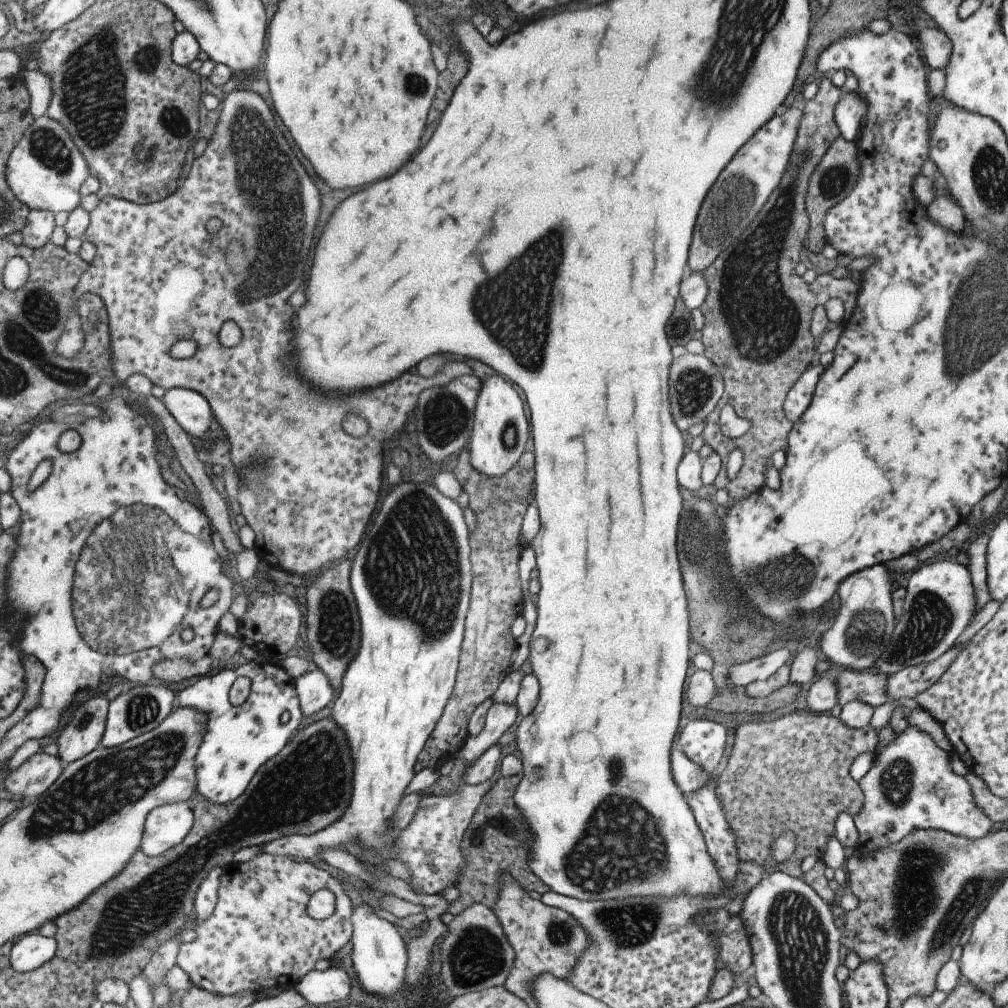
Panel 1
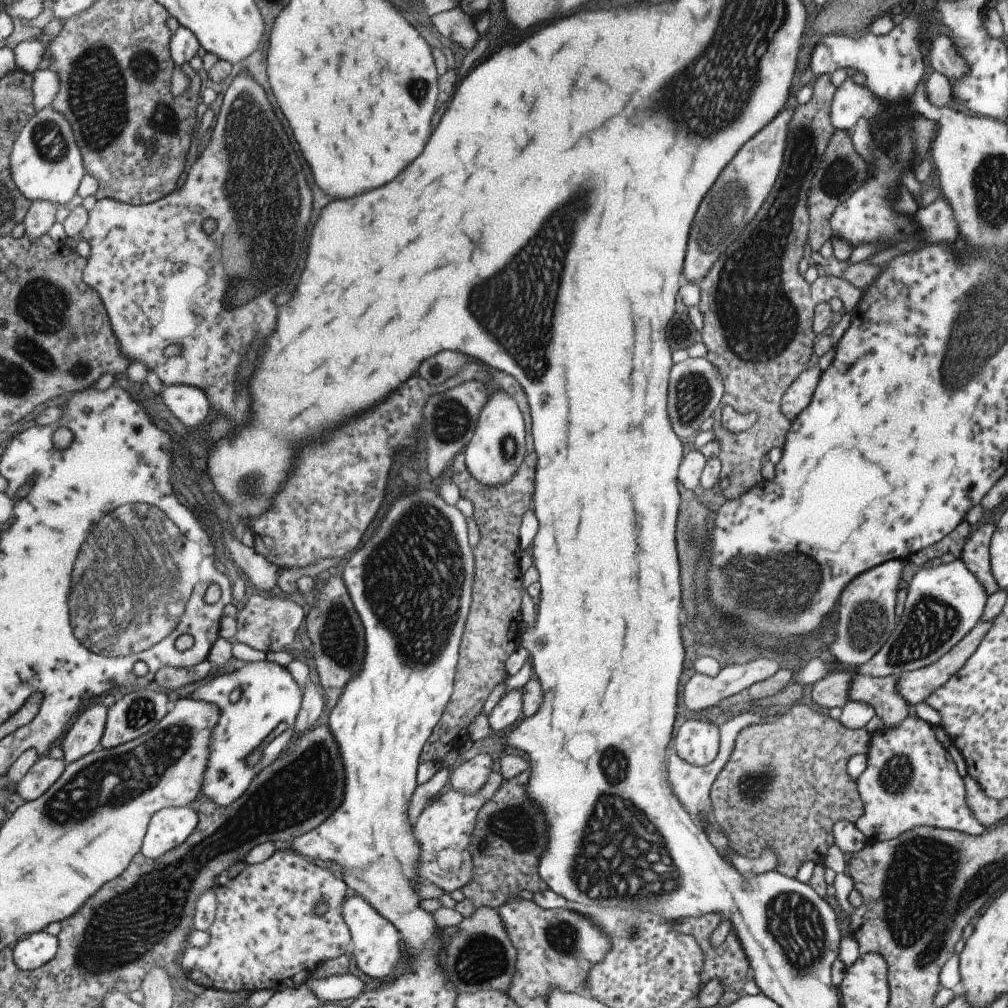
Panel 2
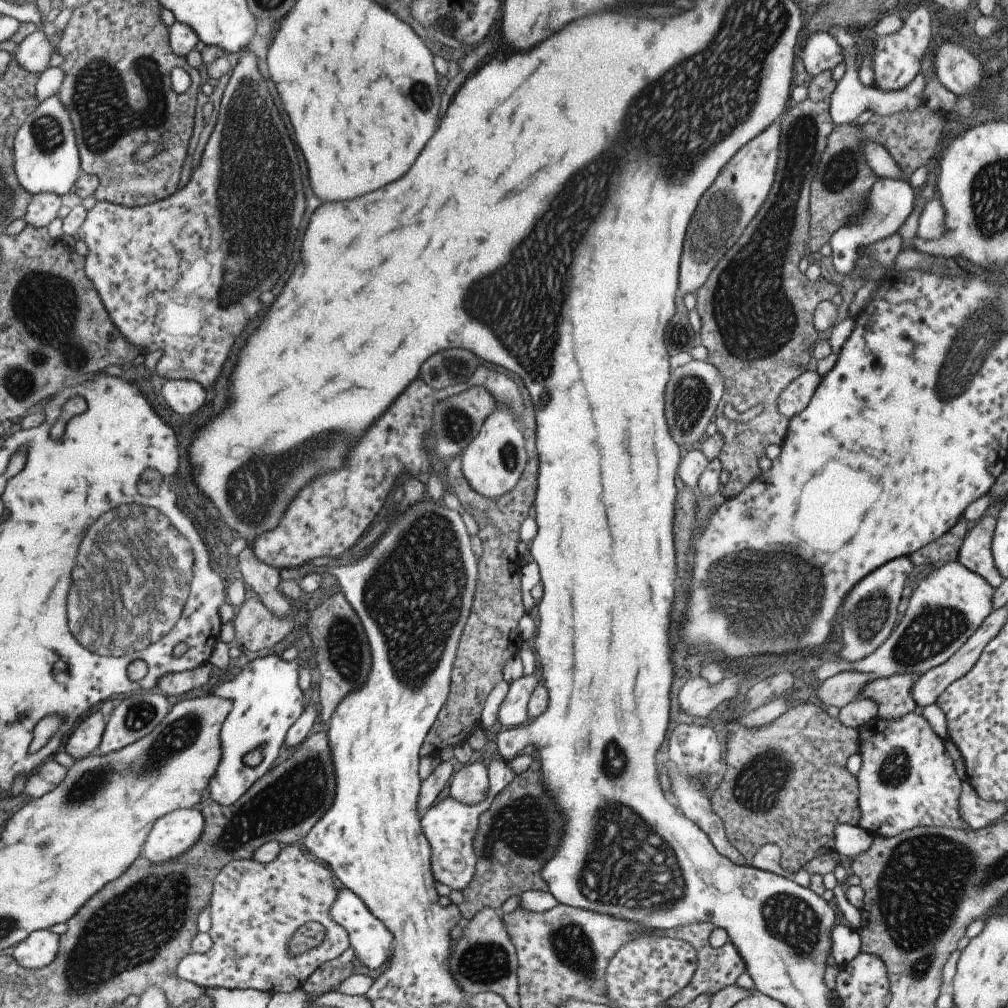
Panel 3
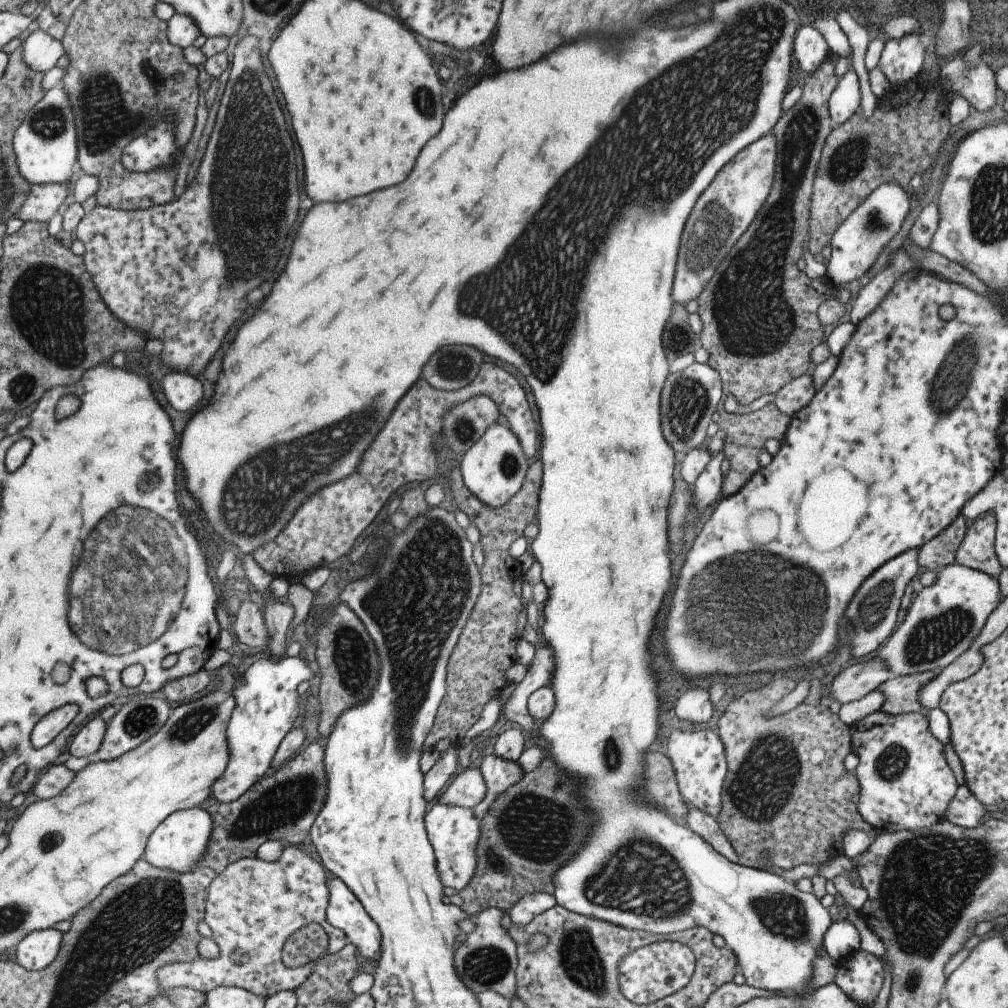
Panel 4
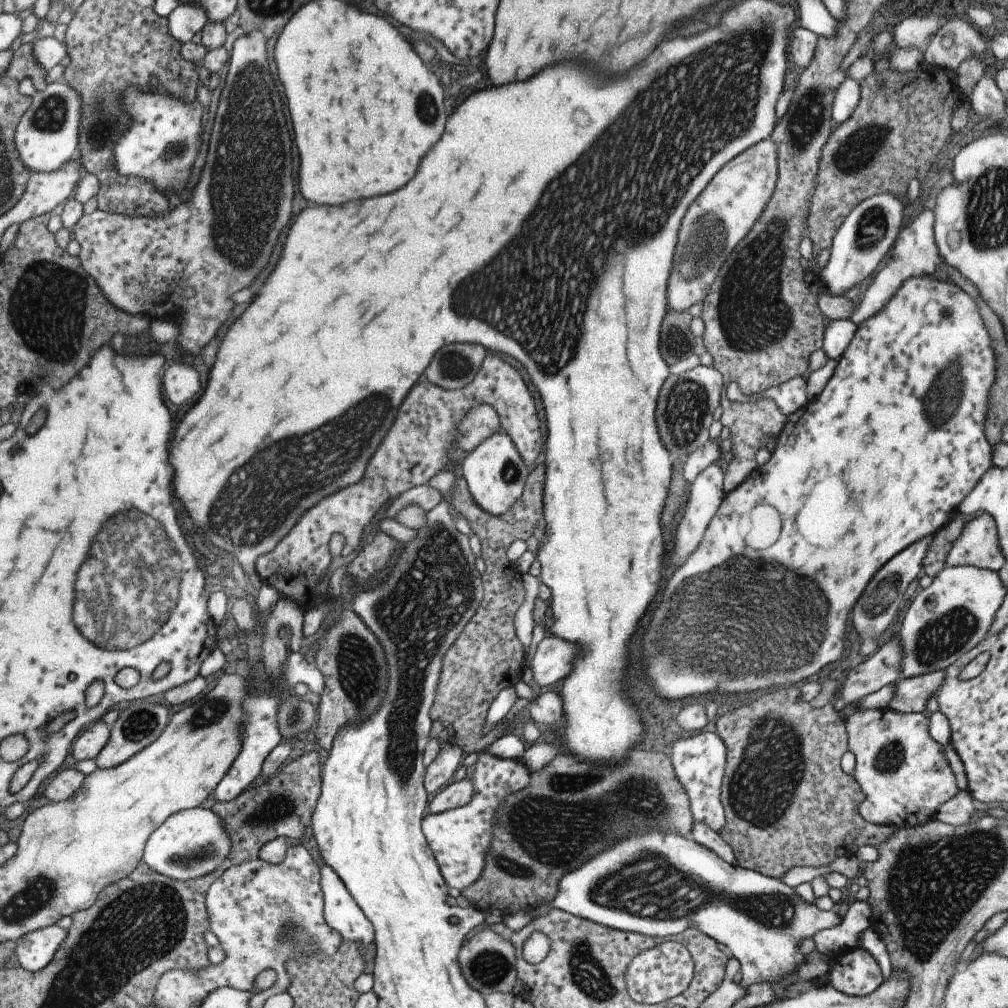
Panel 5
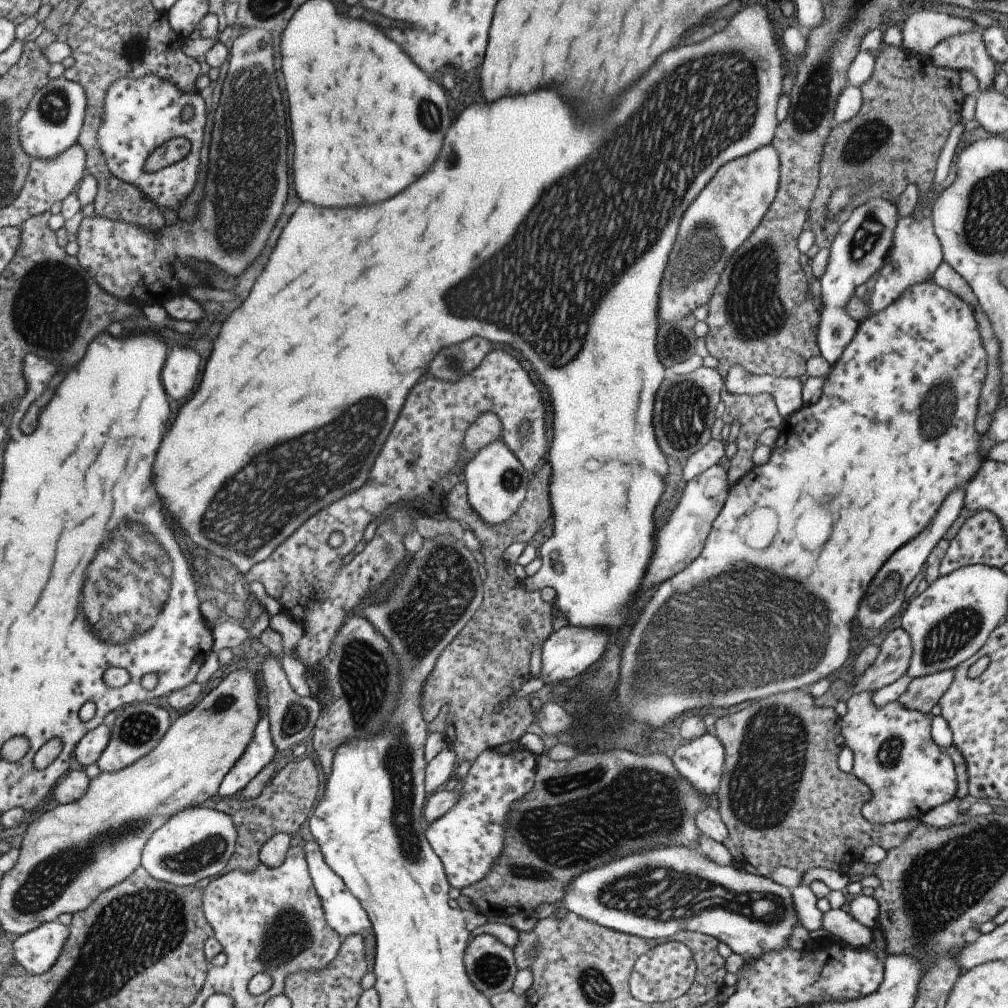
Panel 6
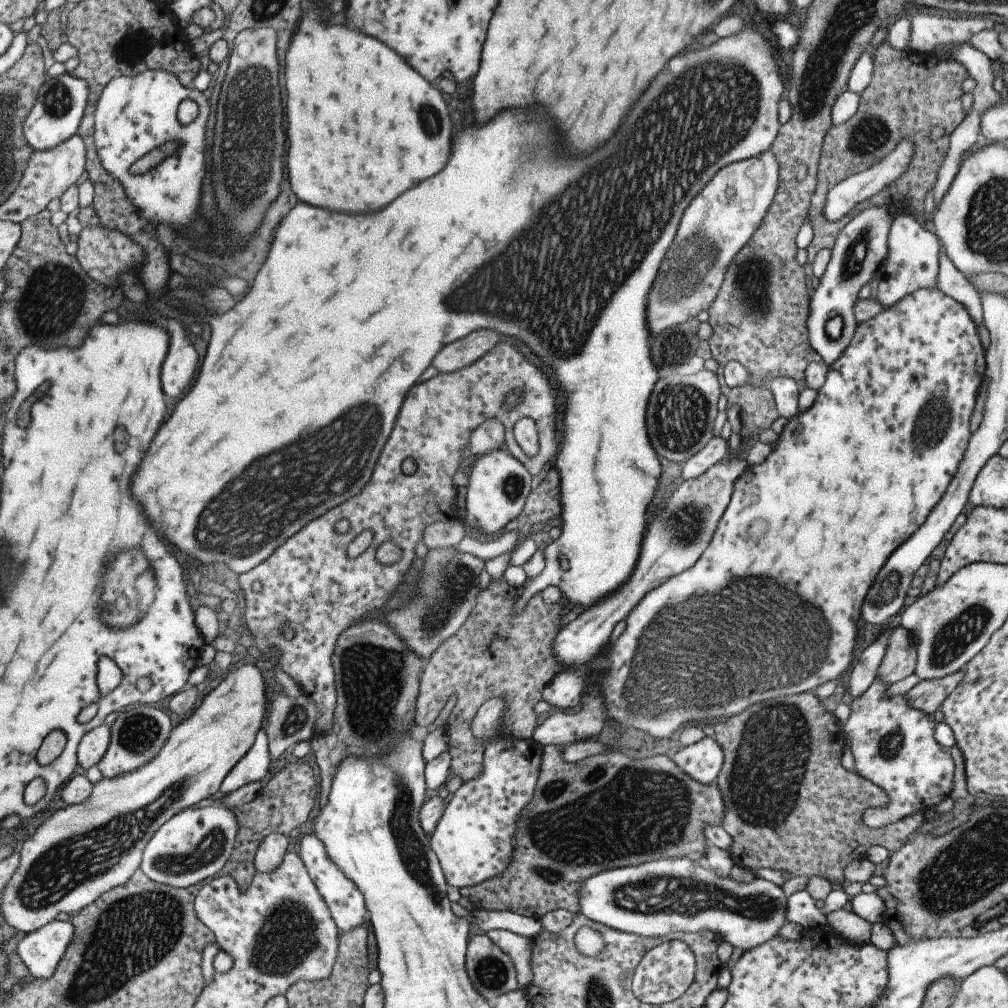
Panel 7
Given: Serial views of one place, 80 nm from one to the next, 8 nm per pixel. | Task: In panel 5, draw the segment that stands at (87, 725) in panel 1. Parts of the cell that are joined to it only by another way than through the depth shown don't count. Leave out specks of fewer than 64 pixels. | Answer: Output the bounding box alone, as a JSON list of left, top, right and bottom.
[72,721,112,760]

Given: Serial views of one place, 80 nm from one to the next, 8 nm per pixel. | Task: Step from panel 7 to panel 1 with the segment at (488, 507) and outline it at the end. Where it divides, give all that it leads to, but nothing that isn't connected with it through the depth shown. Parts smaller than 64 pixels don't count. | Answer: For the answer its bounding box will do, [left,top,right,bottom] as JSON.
[466,375,527,477]

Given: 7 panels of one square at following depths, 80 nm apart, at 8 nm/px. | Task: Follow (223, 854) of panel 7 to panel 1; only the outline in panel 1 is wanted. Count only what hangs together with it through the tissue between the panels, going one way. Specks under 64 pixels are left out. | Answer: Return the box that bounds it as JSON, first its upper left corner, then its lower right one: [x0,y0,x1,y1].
[141,803,194,857]

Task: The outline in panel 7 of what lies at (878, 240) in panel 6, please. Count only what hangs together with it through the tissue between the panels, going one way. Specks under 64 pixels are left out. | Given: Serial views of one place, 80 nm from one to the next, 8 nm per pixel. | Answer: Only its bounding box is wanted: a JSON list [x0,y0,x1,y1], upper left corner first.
[806,207,894,365]

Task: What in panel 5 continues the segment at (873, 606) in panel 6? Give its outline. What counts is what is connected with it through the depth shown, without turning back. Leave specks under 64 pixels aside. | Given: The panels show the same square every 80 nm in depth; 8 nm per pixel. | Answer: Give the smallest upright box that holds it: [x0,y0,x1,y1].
[850,536,932,656]

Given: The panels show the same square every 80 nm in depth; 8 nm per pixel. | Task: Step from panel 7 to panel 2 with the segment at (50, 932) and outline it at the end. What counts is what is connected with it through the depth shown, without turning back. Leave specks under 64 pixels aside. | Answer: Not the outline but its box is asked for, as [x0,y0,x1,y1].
[14,931,58,971]

